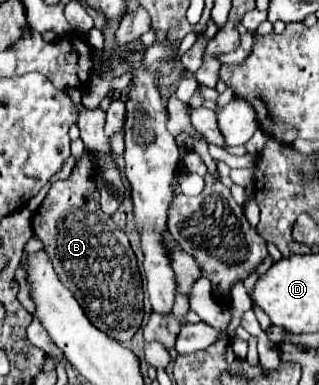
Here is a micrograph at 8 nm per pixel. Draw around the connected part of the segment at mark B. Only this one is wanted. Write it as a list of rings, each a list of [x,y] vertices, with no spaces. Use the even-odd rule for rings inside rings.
[[[85,155],[77,163],[69,179],[55,181],[51,185],[45,201],[33,215],[33,233],[43,241],[45,251],[49,253],[53,267],[57,269],[57,275],[61,277],[61,281],[65,281],[65,285],[69,285],[69,289],[73,289],[73,295],[77,297],[77,301],[81,301],[81,307],[85,309],[89,321],[117,341],[133,339],[143,321],[143,283],[137,259],[129,241],[109,241],[115,233],[115,225],[111,217],[105,215],[99,207],[99,193],[97,187],[93,187],[93,181],[89,181],[89,161],[85,161]]]

